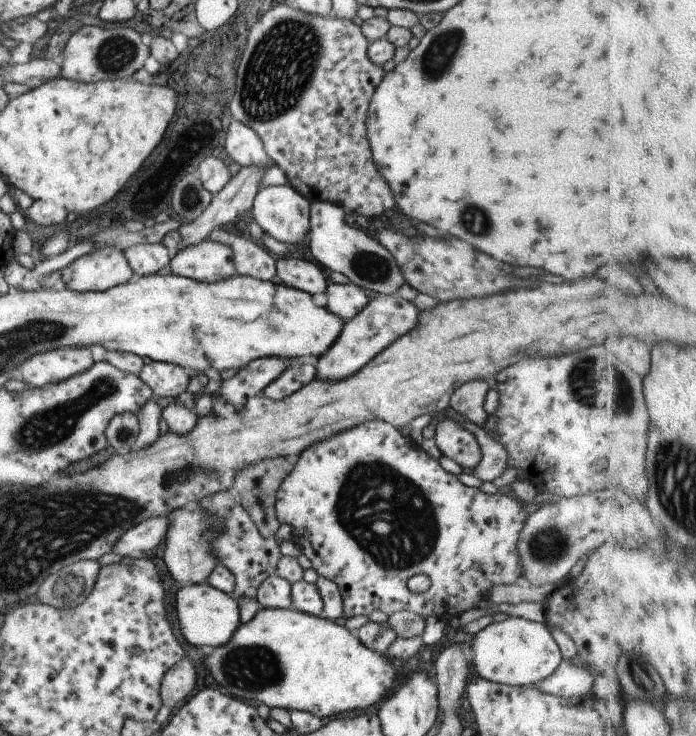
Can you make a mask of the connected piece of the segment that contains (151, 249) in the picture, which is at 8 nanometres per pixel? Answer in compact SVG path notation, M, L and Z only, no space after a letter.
M142 243L126 248L122 254L133 273L142 276L166 272L172 253L163 243Z

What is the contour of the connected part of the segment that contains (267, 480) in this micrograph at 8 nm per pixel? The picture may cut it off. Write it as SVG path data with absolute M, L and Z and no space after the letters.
M278 456L277 458L264 458L248 468L242 468L236 478L234 478L234 484L232 484L232 492L248 515L258 531L264 538L276 538L279 542L280 539L276 537L276 532L280 528L281 524L276 518L276 510L274 510L274 502L276 501L276 492L282 484L282 480L286 476L290 475L290 470L294 468L294 460L296 458L286 458Z

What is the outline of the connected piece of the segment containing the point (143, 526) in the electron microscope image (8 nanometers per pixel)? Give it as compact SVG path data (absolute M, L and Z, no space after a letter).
M156 516L140 522L124 536L120 536L120 540L112 548L112 553L133 557L155 549L162 540L165 540L168 524L170 524L168 516Z

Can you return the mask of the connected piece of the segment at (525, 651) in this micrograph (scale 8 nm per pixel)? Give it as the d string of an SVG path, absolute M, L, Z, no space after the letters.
M507 618L492 623L474 634L470 645L473 671L488 681L512 687L530 687L554 674L562 663L562 656L556 640L552 637L546 622L531 622L524 618Z

